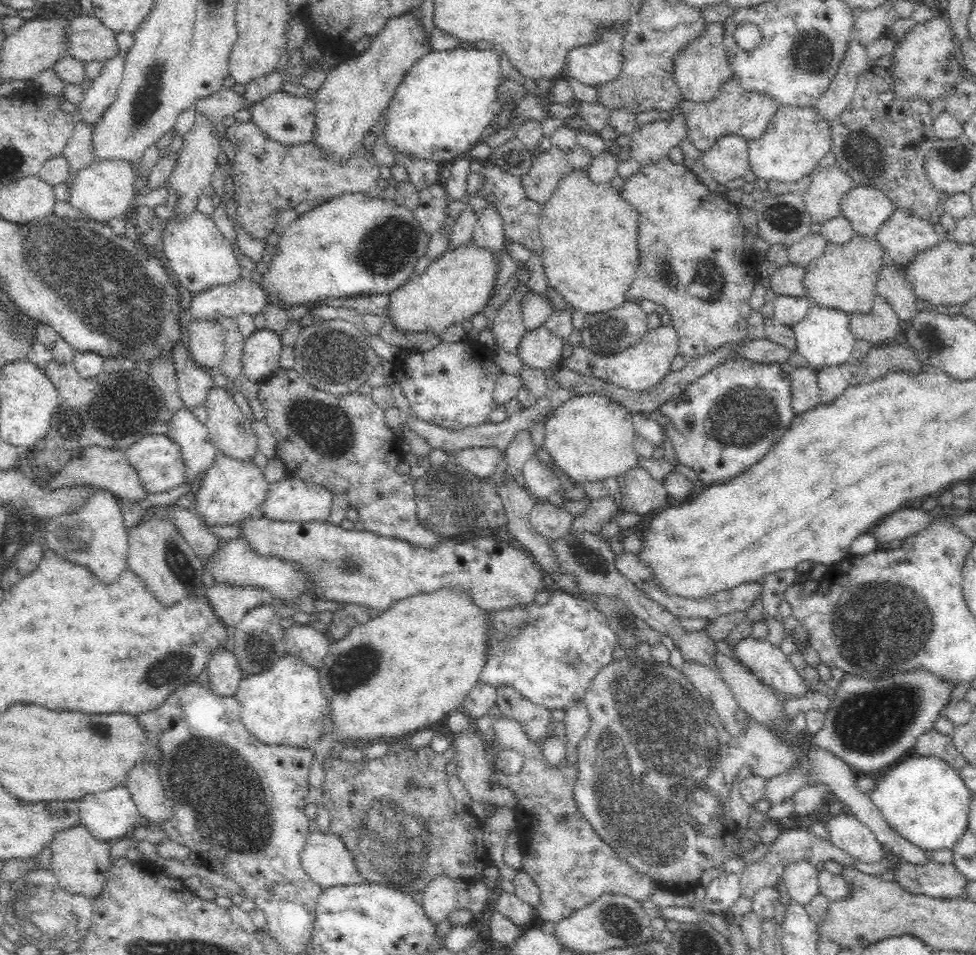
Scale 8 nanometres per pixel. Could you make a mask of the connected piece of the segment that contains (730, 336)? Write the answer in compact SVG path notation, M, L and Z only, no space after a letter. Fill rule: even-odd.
M669 157L640 166L633 176L625 180L620 191L639 211L640 228L639 267L624 293L624 302L636 303L648 299L655 304L664 304L671 323L679 331L679 354L687 358L708 354L722 347L728 348L750 338L749 300L754 284L750 276L754 272L746 270L746 262L736 260L746 256L750 258L750 252L760 253L755 245L745 241L746 234L738 221L736 204L730 203L726 195L720 192L711 192L692 170L685 165L675 164Z

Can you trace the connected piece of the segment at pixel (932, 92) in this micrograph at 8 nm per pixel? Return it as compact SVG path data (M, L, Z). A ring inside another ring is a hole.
M945 16L918 23L907 36L898 36L893 57L897 62L895 75L902 83L898 91L901 94L922 95L931 103L947 92L959 74L956 41Z

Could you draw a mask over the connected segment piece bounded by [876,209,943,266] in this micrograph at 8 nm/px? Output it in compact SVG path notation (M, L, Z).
M895 209L876 237L896 264L904 266L922 250L936 246L943 239L928 219L906 209Z

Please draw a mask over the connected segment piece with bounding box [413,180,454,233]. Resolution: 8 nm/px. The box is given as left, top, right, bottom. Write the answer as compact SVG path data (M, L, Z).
M439 180L420 191L419 205L413 211L419 221L423 223L425 230L434 233L439 231L446 220L448 205L453 201L445 189L444 181Z

